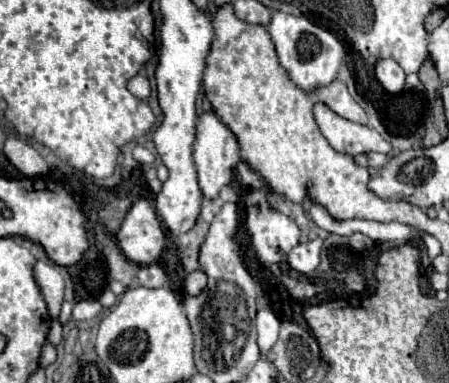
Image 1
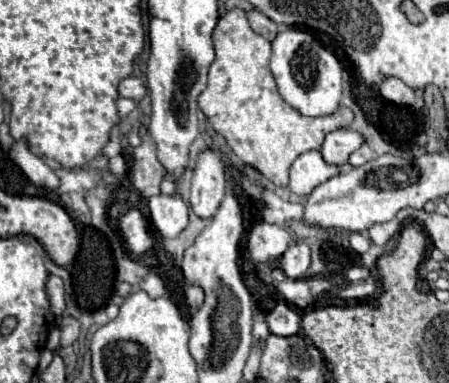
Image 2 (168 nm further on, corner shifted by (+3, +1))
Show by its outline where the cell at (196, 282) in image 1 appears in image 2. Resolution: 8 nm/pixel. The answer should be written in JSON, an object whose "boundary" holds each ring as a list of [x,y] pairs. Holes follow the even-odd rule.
{"boundary":[[[188,285],[186,287],[186,301],[192,309],[198,309],[198,305],[202,305],[202,301],[204,301],[204,291],[198,285]]]}

